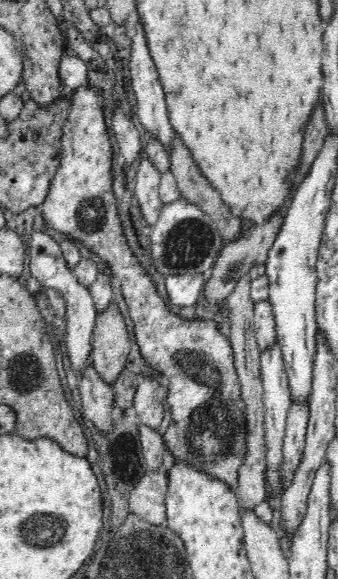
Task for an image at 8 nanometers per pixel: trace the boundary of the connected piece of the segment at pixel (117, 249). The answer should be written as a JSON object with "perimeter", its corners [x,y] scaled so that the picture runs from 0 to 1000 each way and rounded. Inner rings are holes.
{"perimeter":[[[240,149],[213,161],[213,169],[207,171],[207,192],[198,206],[198,212],[186,216],[186,230],[180,237],[180,261],[178,261],[178,283],[169,290],[166,301],[151,311],[142,335],[121,354],[124,375],[136,380],[136,385],[201,406],[204,413],[231,413],[263,428],[275,437],[287,439],[293,446],[311,451],[311,463],[331,478],[355,484],[358,497],[364,504],[367,518],[379,528],[382,542],[388,544],[388,553],[393,554],[393,572],[399,575],[399,585],[405,587],[405,596],[429,625],[447,632],[447,636],[462,637],[470,648],[497,651],[500,655],[500,682],[494,682],[494,699],[500,699],[500,710],[506,710],[506,729],[497,736],[488,750],[479,751],[485,758],[491,774],[500,782],[512,786],[524,798],[556,800],[559,805],[571,805],[574,810],[586,813],[604,813],[607,819],[627,820],[630,826],[651,827],[654,832],[666,832],[669,838],[692,843],[704,831],[704,812],[713,803],[719,803],[719,793],[731,786],[731,751],[734,737],[731,734],[731,712],[725,712],[725,693],[716,686],[716,668],[707,661],[707,653],[698,642],[698,634],[692,632],[692,610],[680,591],[680,585],[666,579],[663,572],[654,572],[648,558],[636,553],[571,553],[553,554],[527,544],[518,544],[506,535],[494,532],[488,520],[464,508],[462,491],[441,480],[438,472],[429,470],[426,461],[414,454],[414,447],[393,437],[393,430],[382,425],[376,411],[364,404],[364,390],[358,390],[358,378],[352,377],[352,368],[346,366],[346,345],[340,344],[340,333],[334,332],[334,302],[328,301],[328,278],[334,276],[334,256],[328,256],[328,247],[322,245],[322,221],[317,212],[311,212],[311,171],[299,164],[299,157],[287,154],[269,154],[269,150]]]}

